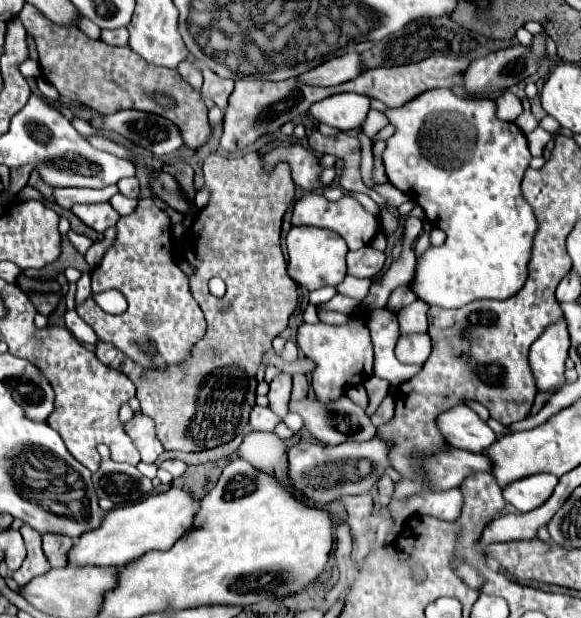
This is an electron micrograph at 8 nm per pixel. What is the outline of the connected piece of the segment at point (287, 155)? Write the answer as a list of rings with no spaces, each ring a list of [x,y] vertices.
[[[279,145],[263,153],[263,163],[267,171],[269,163],[279,163],[279,161],[287,161],[291,165],[291,177],[295,185],[303,187],[305,191],[315,191],[321,187],[319,185],[321,167],[317,163],[317,157],[309,149],[301,145]]]

